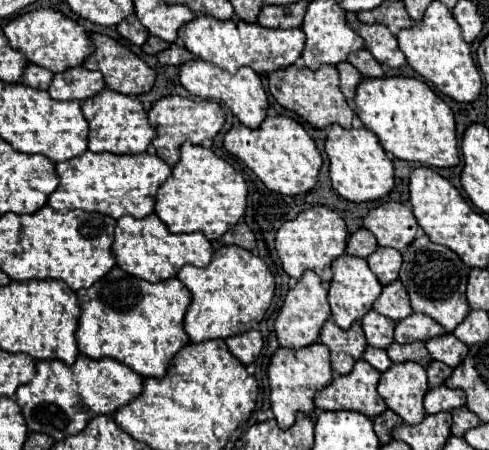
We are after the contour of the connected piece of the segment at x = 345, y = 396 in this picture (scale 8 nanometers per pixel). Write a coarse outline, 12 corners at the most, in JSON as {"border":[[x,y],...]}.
{"border":[[357,361],[317,393],[321,411],[381,415],[381,373]]}

